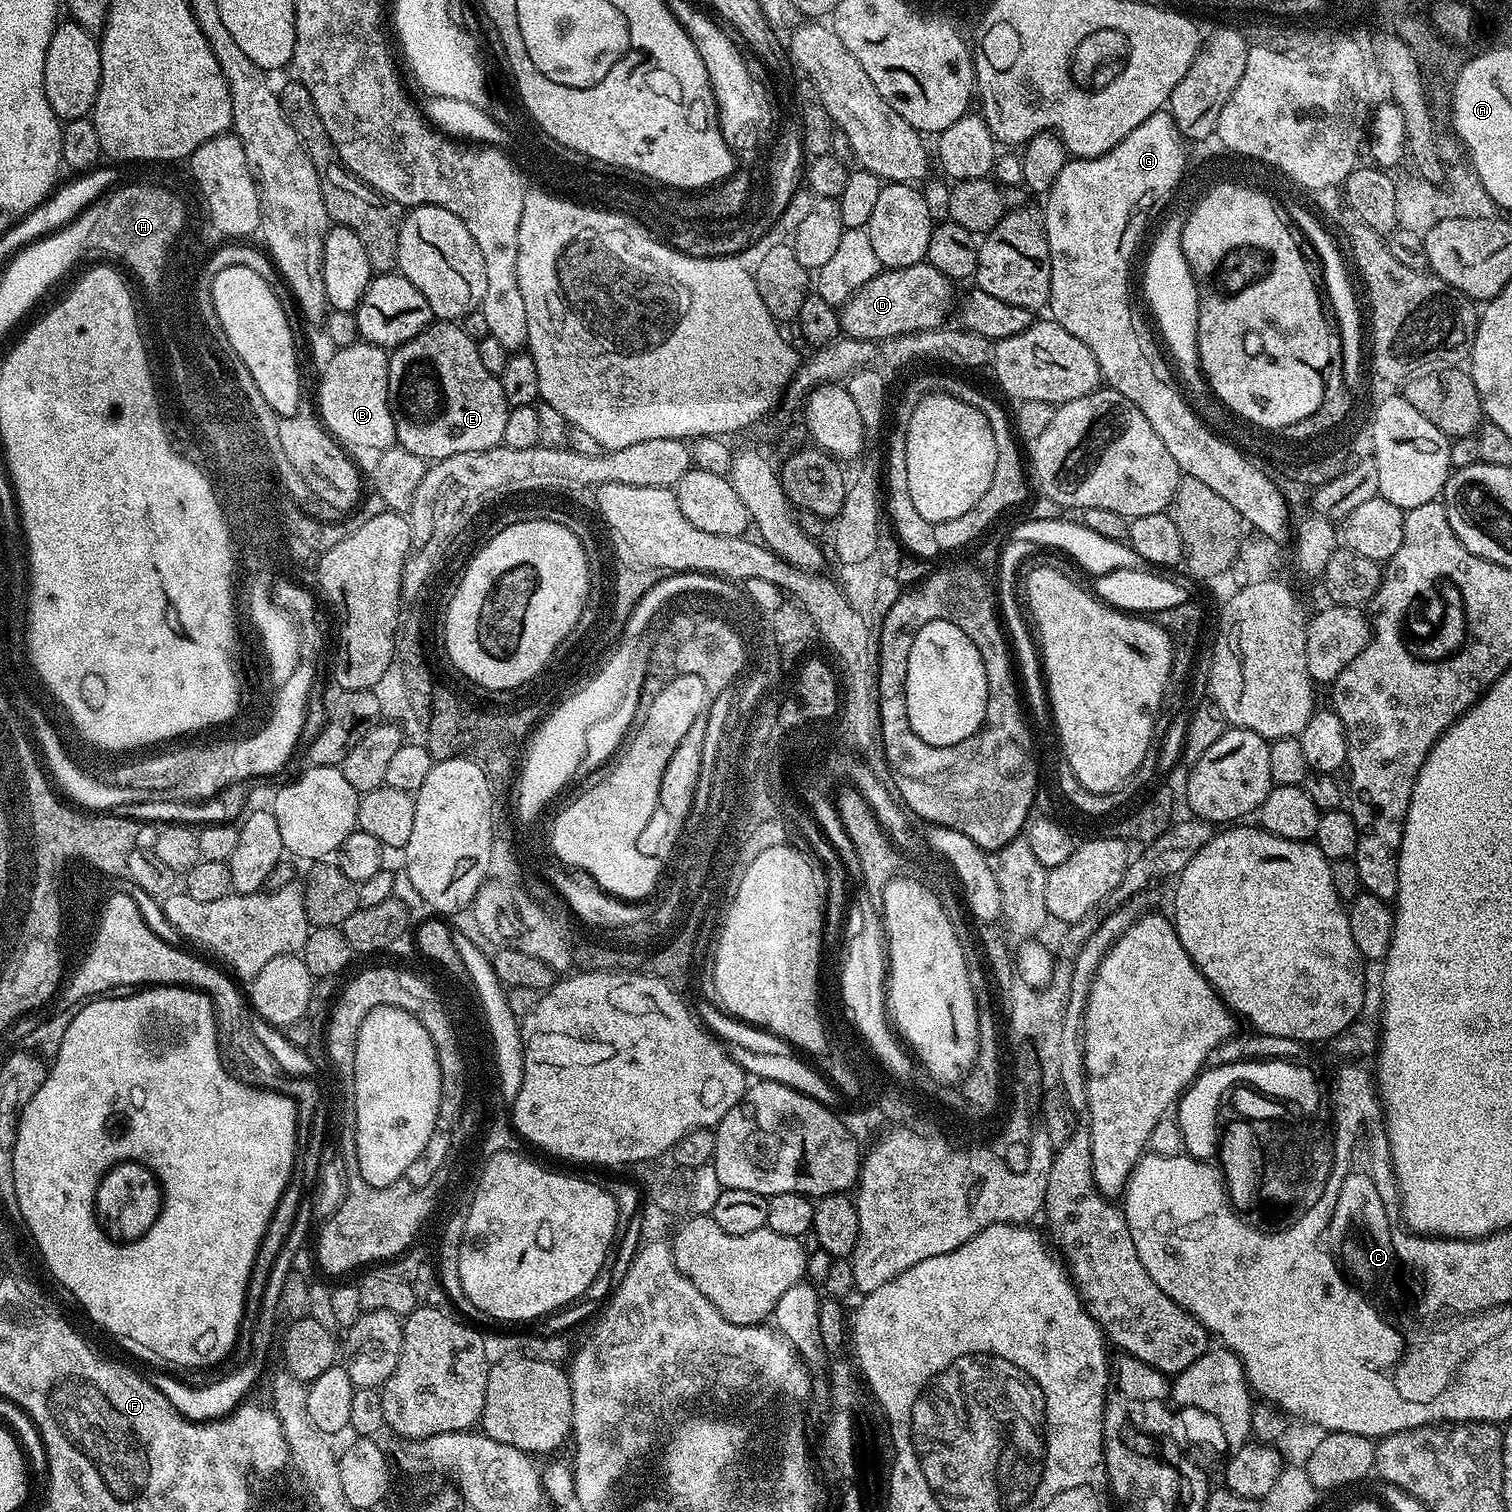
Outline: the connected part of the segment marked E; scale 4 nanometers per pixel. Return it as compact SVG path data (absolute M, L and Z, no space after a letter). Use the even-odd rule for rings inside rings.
M433 322L427 328L423 328L418 335L410 338L405 344L401 344L388 357L388 405L394 418L394 430L396 431L397 445L410 454L418 454L426 462L435 462L442 458L450 458L450 454L466 454L467 452L484 452L488 448L497 447L503 441L506 434L506 418L510 405L502 394L500 377L490 374L486 366L482 366L482 358L478 358L476 349L477 341L472 340L464 333L463 327L456 322Z

